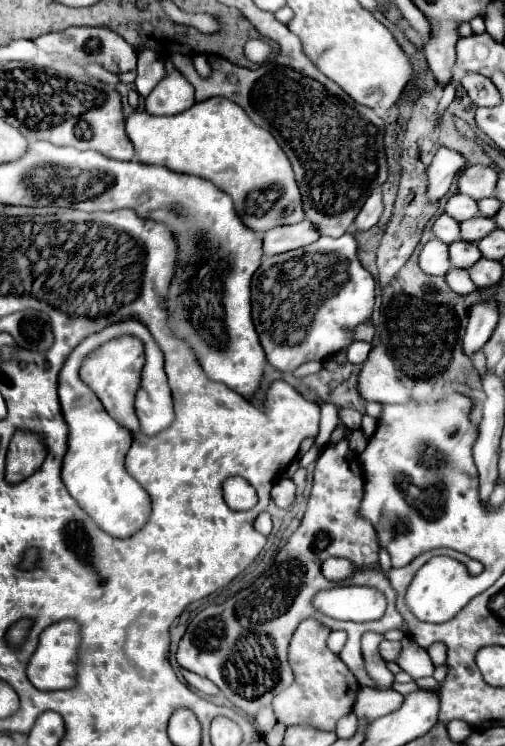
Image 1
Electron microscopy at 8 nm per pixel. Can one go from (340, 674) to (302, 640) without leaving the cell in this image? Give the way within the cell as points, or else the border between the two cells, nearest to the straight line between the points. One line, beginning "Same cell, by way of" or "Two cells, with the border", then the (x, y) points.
Same cell, by way of (337, 677)

